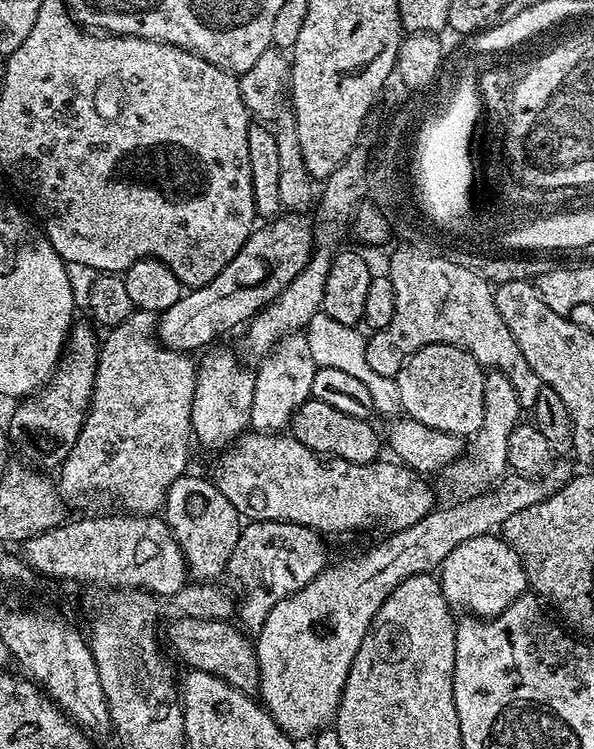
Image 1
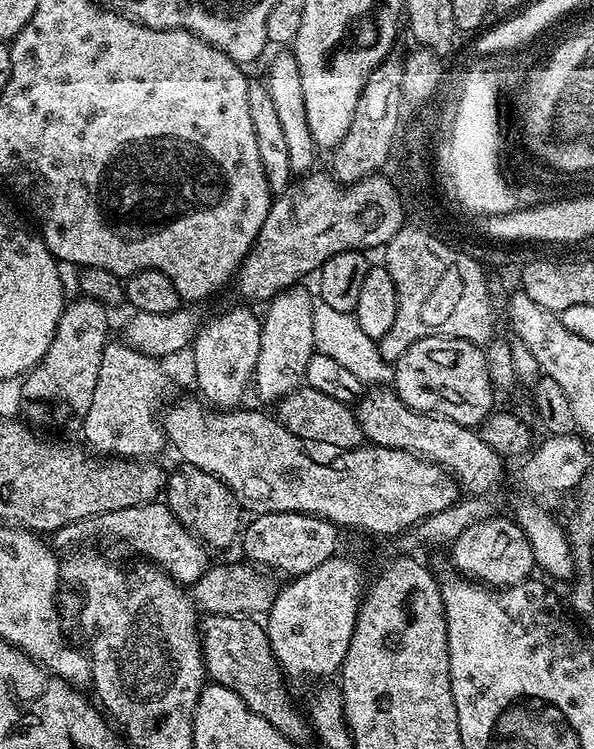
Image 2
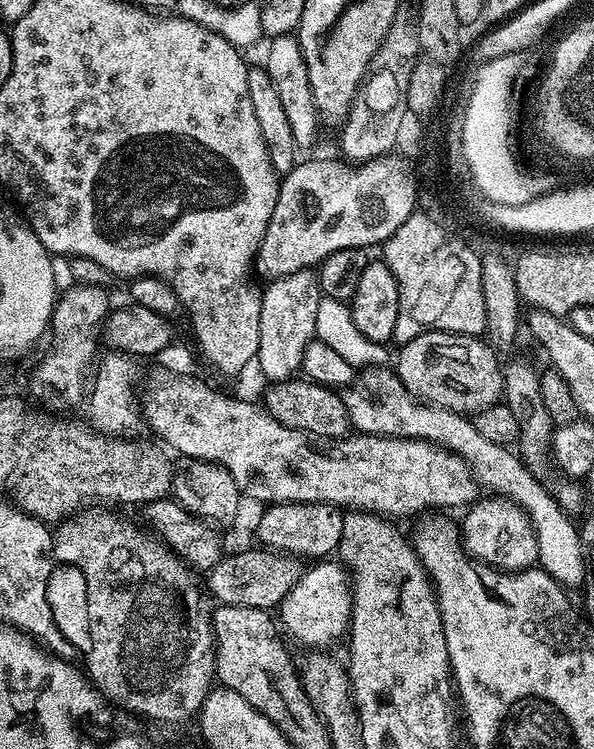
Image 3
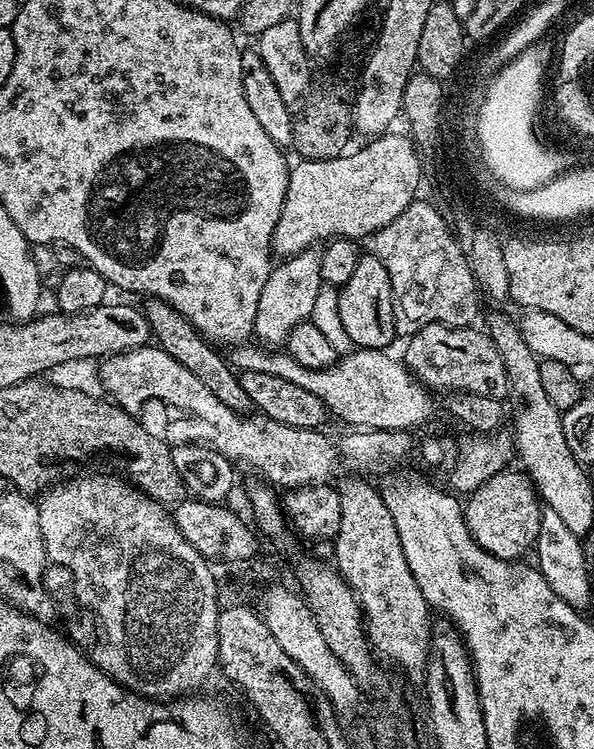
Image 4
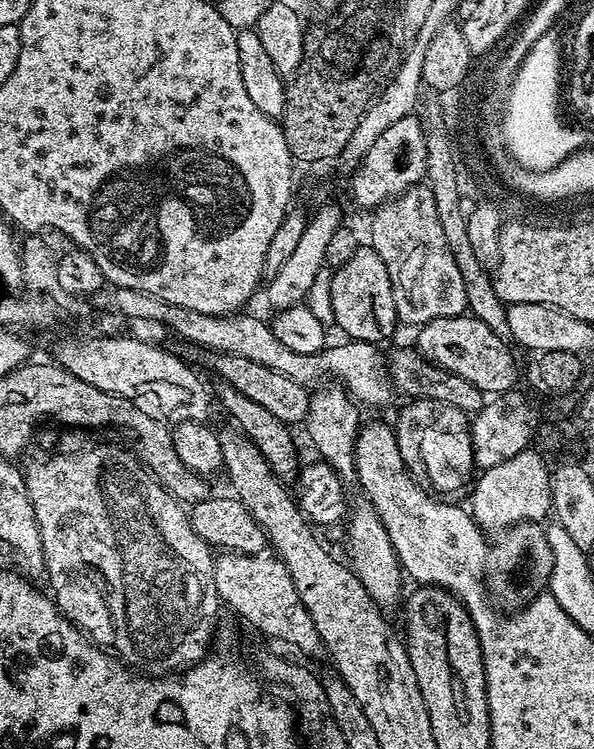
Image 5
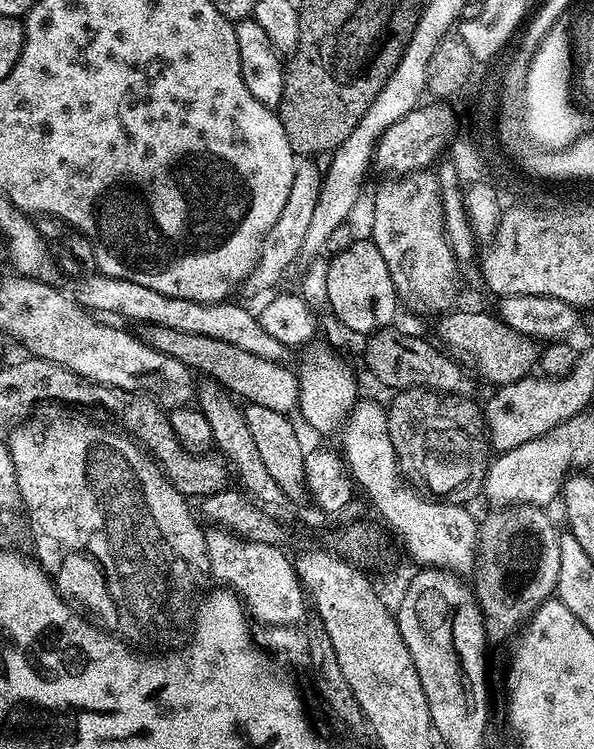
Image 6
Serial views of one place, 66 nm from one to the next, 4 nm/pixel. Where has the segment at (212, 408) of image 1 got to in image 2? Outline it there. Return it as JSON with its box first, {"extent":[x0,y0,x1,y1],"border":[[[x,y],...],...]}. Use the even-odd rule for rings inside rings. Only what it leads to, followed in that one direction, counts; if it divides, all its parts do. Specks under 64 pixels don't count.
{"extent":[190,308,262,410],"border":[[[232,308],[221,316],[216,316],[208,325],[201,327],[196,333],[195,340],[190,345],[192,360],[196,363],[196,384],[200,387],[199,395],[211,407],[217,410],[231,410],[241,407],[244,391],[249,391],[254,380],[256,363],[258,362],[258,350],[260,349],[260,326],[262,320],[255,316],[248,308]]]}

